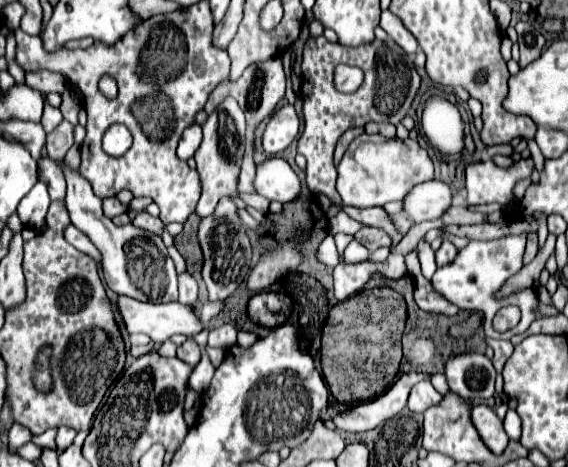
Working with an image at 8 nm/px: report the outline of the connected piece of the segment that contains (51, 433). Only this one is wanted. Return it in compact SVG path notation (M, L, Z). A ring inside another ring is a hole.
M48 429L41 435L33 436L32 442L38 445L39 447L50 447L51 449L57 449L55 438L57 435L57 429Z

